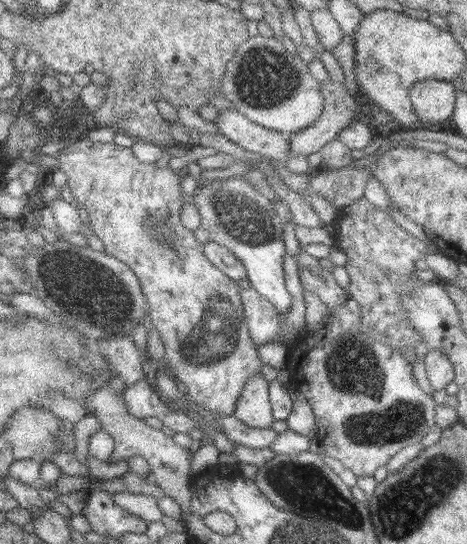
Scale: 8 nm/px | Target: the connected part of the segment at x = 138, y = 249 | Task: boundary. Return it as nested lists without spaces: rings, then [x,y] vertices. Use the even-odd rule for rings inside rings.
[[[83,140],[83,142],[77,142],[73,146],[69,146],[63,154],[61,154],[61,160],[63,160],[63,170],[71,176],[71,191],[73,192],[74,200],[82,203],[89,214],[89,220],[94,228],[94,232],[104,240],[106,244],[106,252],[124,260],[138,275],[142,285],[144,286],[144,292],[148,296],[148,301],[151,304],[150,316],[153,318],[153,324],[159,330],[163,336],[165,342],[166,355],[164,358],[164,364],[173,370],[174,375],[182,383],[186,392],[189,394],[189,398],[195,403],[206,407],[215,416],[232,416],[237,411],[237,405],[245,393],[245,387],[257,377],[257,375],[263,375],[263,360],[259,355],[259,345],[253,338],[251,328],[248,323],[248,316],[246,315],[246,306],[242,297],[242,290],[238,281],[229,276],[227,272],[223,272],[216,264],[213,264],[212,260],[204,251],[204,244],[197,240],[194,230],[190,230],[183,224],[183,196],[185,191],[183,183],[185,178],[179,176],[180,170],[168,169],[167,167],[159,168],[156,164],[147,164],[143,162],[133,150],[132,147],[125,147],[114,142],[93,142],[93,140]]]

